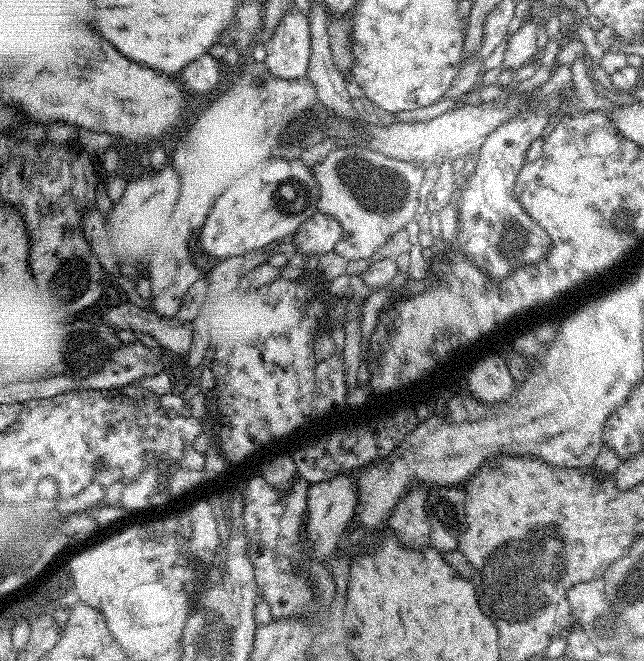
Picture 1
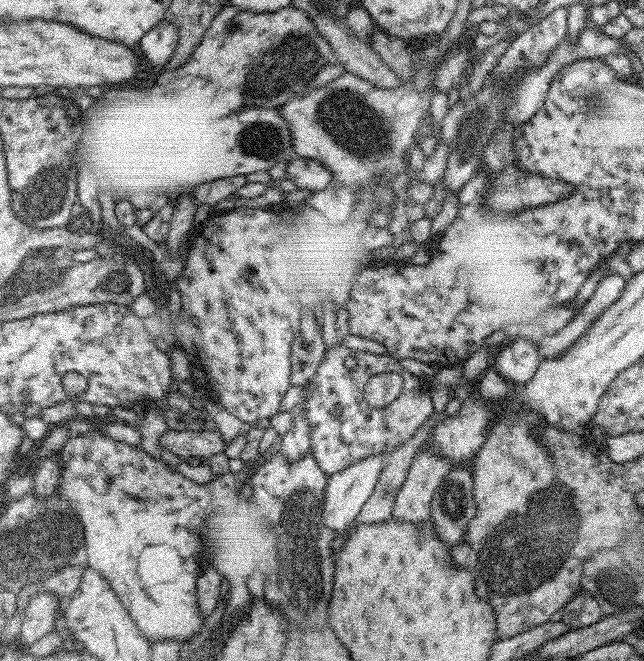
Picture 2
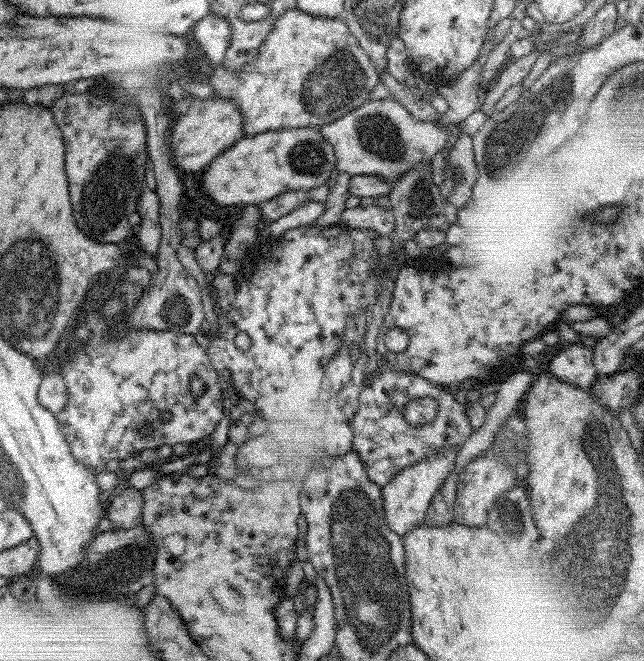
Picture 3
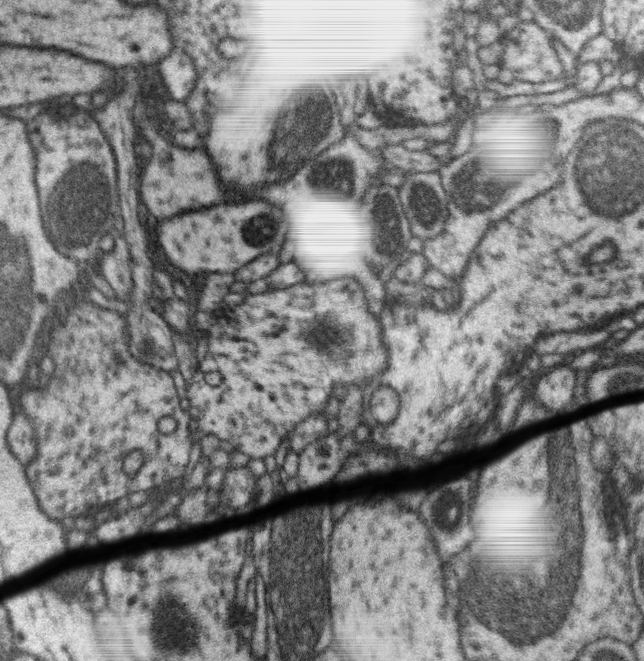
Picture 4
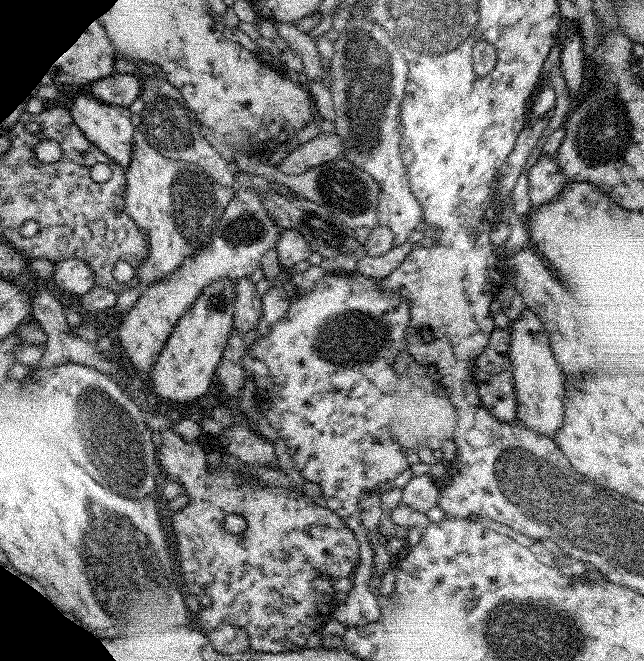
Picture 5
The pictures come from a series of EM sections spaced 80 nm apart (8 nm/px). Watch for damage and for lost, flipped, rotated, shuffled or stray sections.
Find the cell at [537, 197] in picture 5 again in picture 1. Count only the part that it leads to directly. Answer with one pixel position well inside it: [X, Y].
[491, 376]

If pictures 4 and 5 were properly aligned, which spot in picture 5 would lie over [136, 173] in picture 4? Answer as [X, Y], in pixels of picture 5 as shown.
[118, 368]

